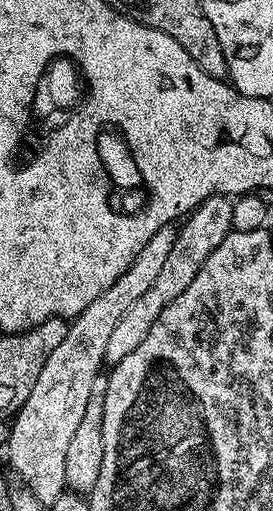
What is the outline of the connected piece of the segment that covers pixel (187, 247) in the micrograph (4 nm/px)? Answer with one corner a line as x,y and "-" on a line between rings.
209,196
198,208
194,208
188,216
184,217
183,223
177,228
175,246
171,246
171,251
167,254
167,263
161,267
156,281
146,290
135,303
124,312
123,318
119,318
111,338
107,342
107,354
105,364
112,366
123,362
127,354
131,354
147,339
151,326
155,326
159,314
191,286
195,274
199,274
199,266
211,258
211,253
215,251
215,246
227,238
227,234
234,231
235,221
233,218
233,200
227,196

